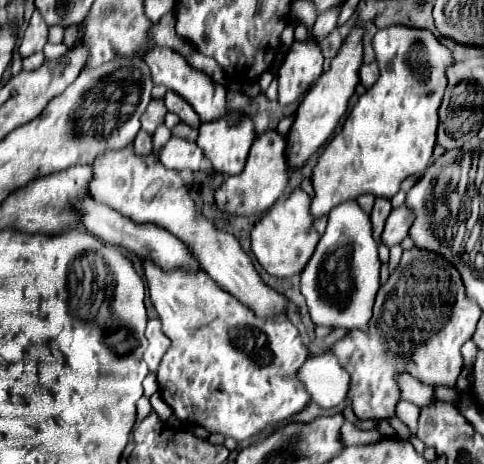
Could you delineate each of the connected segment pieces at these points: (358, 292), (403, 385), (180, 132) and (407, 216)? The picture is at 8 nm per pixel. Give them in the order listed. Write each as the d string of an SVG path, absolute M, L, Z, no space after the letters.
M357 201L339 203L331 209L327 231L301 273L301 293L307 299L309 315L315 325L367 331L379 289L379 267L381 261L377 257L377 243L371 235L369 215Z
M397 373L397 385L401 391L401 399L407 399L419 407L431 403L431 397L433 397L431 385L425 385L407 373Z
M179 123L171 133L173 133L175 137L187 139L187 141L195 141L195 139L197 139L197 135L199 135L199 131L197 131L197 129L193 129L193 127L189 127L187 123Z
M401 205L401 207L393 209L391 215L387 217L385 229L381 233L381 243L385 243L387 247L399 245L401 239L407 235L411 223L413 223L413 217L411 217L411 211L407 209L407 205Z

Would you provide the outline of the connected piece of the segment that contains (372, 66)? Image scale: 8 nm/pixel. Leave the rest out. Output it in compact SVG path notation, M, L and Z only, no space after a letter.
M369 63L369 65L361 65L359 69L359 79L361 79L361 85L365 89L369 89L375 81L377 81L377 63Z

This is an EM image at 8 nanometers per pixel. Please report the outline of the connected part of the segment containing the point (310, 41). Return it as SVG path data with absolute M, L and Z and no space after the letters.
M313 33L305 41L293 41L279 69L279 103L289 105L303 95L303 89L323 73L323 53Z

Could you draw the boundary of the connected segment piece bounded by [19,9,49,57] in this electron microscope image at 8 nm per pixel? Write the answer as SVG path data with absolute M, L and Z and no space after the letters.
M35 9L33 11L33 17L29 21L29 27L25 31L25 37L23 37L23 43L19 47L19 55L21 57L29 57L37 51L43 51L45 43L47 43L47 37L49 37L49 27L47 23L43 21L41 13Z

